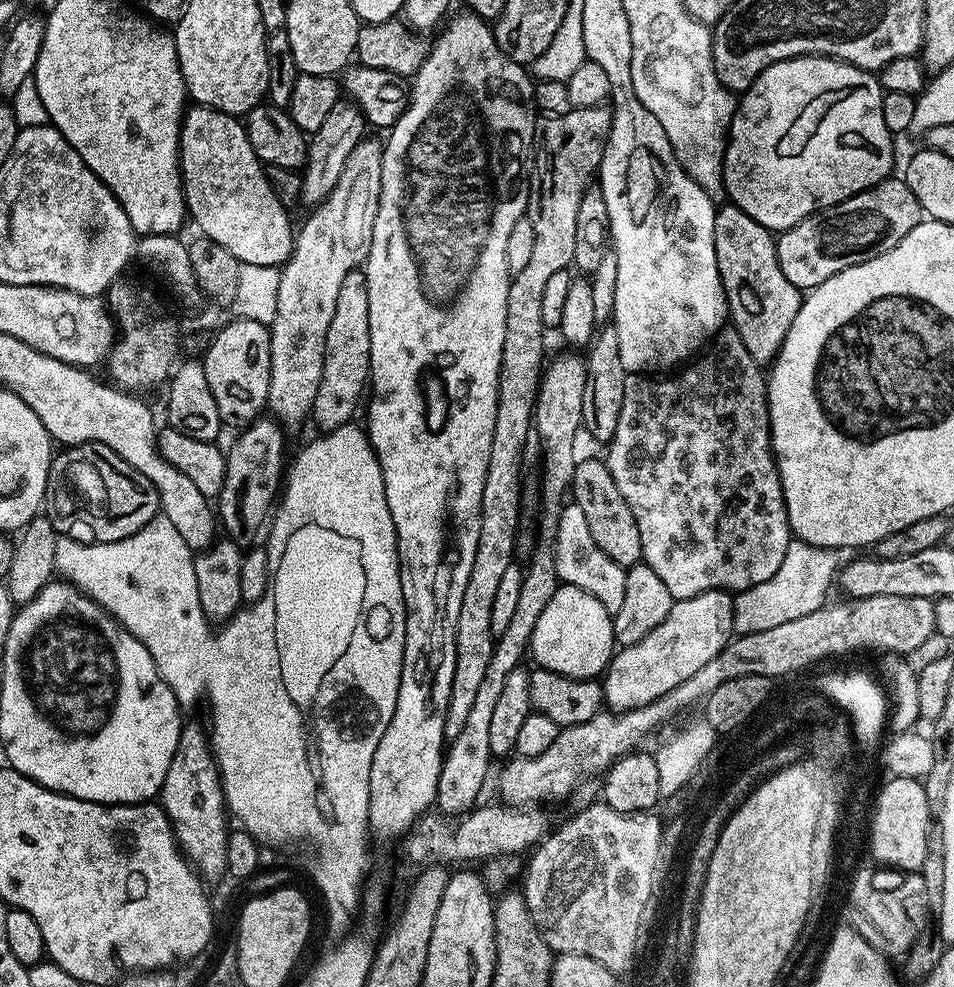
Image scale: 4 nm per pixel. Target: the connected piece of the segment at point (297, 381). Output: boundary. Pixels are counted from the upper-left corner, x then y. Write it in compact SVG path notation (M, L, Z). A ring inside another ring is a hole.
M365 138L350 150L346 166L342 166L342 178L338 186L315 208L308 221L299 225L294 236L292 256L279 269L278 302L270 316L270 390L267 411L285 429L291 430L307 421L312 415L314 394L318 394L318 382L322 382L322 362L326 350L326 330L330 330L330 318L334 318L334 306L338 302L338 286L346 274L357 271L368 259L370 242L374 238L374 218L378 218L378 202L382 190L382 162L384 145L378 139Z

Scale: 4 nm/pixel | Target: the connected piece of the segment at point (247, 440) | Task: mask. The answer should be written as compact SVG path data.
M261 418L253 420L247 428L239 433L240 436L229 447L226 452L226 478L224 485L218 497L218 520L226 531L227 539L232 540L235 544L248 546L251 541L260 532L260 527L265 527L270 513L278 500L278 493L282 488L282 477L286 472L286 460L284 464L284 435L285 429L281 427L275 419Z

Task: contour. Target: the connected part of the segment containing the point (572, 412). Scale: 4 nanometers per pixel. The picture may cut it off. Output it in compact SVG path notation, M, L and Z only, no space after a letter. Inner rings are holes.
M564 350L561 356L547 361L540 378L540 389L536 392L536 411L534 413L534 436L540 439L544 447L544 469L540 472L538 487L538 517L540 516L540 536L535 537L535 547L531 549L532 558L523 567L522 590L518 593L518 606L510 617L506 630L495 637L492 657L486 665L486 675L482 677L482 686L474 698L474 707L462 725L458 738L447 745L442 770L438 778L435 807L439 815L445 818L459 818L477 807L479 791L486 780L488 772L493 771L494 757L490 750L490 718L494 706L498 703L502 685L510 670L521 667L523 656L530 652L534 626L546 608L546 602L560 587L556 573L556 534L558 518L565 504L569 503L572 491L572 479L578 463L576 456L576 435L581 435L584 419L582 418L582 398L586 394L588 365L585 357L576 350Z

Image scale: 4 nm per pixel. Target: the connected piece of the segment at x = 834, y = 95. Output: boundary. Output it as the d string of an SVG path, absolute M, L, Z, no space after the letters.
M799 56L782 62L774 62L758 74L758 78L747 92L739 97L736 105L736 113L732 116L732 127L728 130L728 142L724 149L724 190L727 199L736 207L741 208L754 222L767 228L773 234L785 232L798 222L805 220L810 214L821 212L824 208L834 206L851 196L857 196L859 192L874 187L889 179L892 172L892 133L886 126L882 116L882 102L885 93L880 87L879 79L865 68L859 68L845 60L834 60L831 56Z

